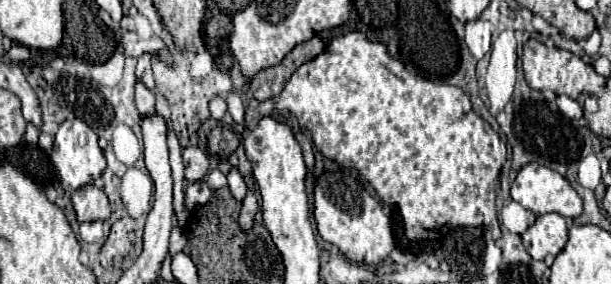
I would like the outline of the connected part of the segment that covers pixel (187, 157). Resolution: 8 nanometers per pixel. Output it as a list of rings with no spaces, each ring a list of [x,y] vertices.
[[[185,147],[183,149],[183,163],[185,163],[185,179],[189,183],[201,181],[209,171],[207,155],[199,147]]]

